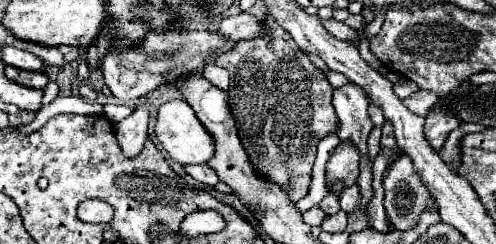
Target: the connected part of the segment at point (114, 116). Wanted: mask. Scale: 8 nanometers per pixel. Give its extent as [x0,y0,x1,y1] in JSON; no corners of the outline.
[103,104,133,124]

